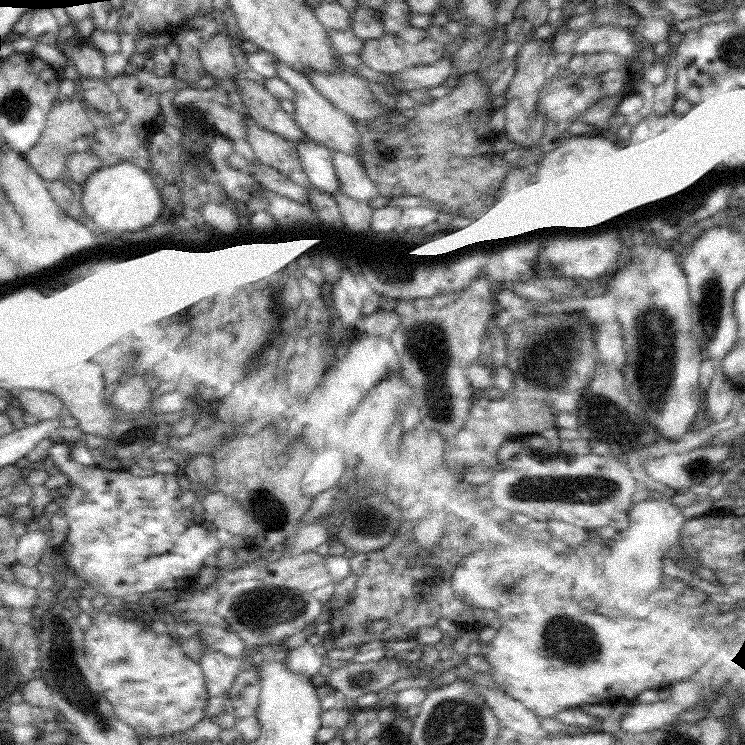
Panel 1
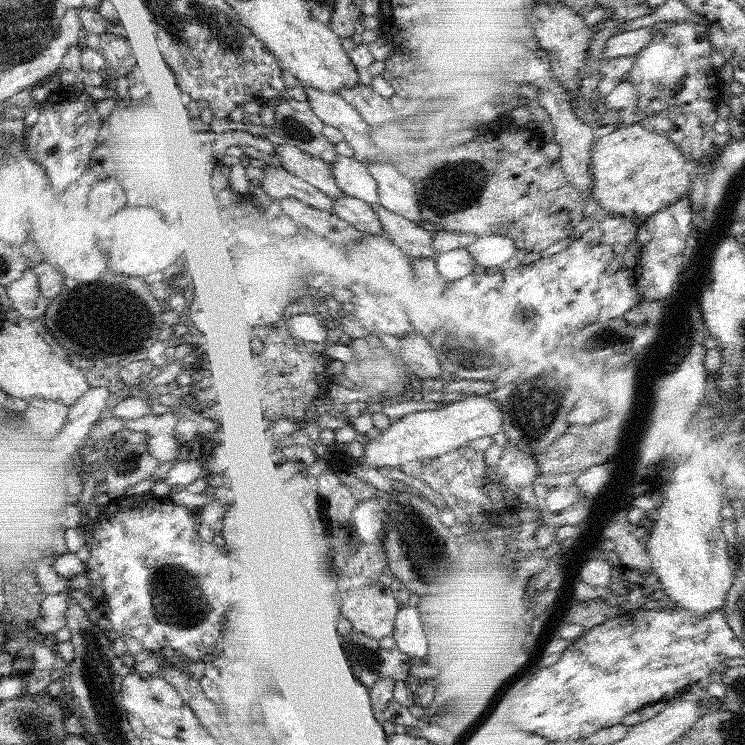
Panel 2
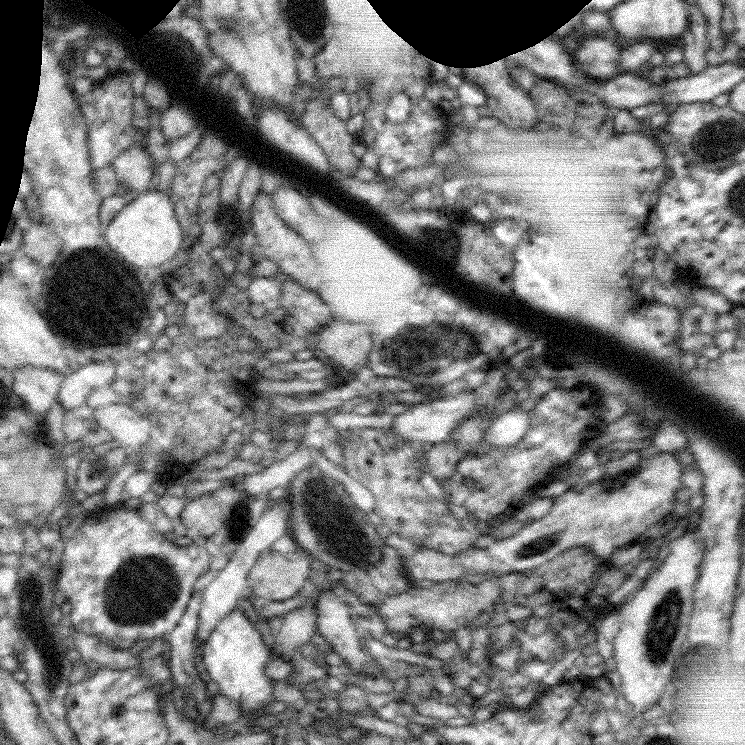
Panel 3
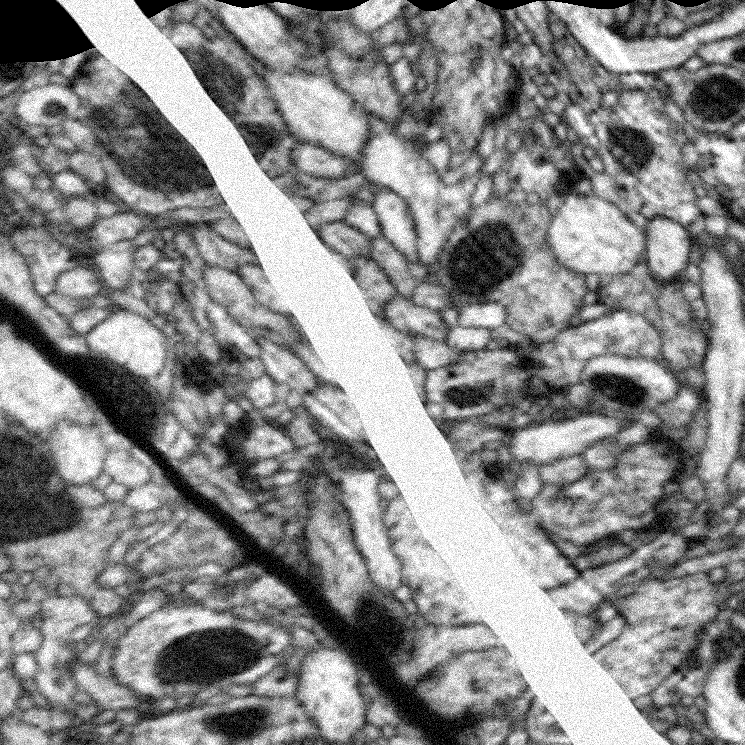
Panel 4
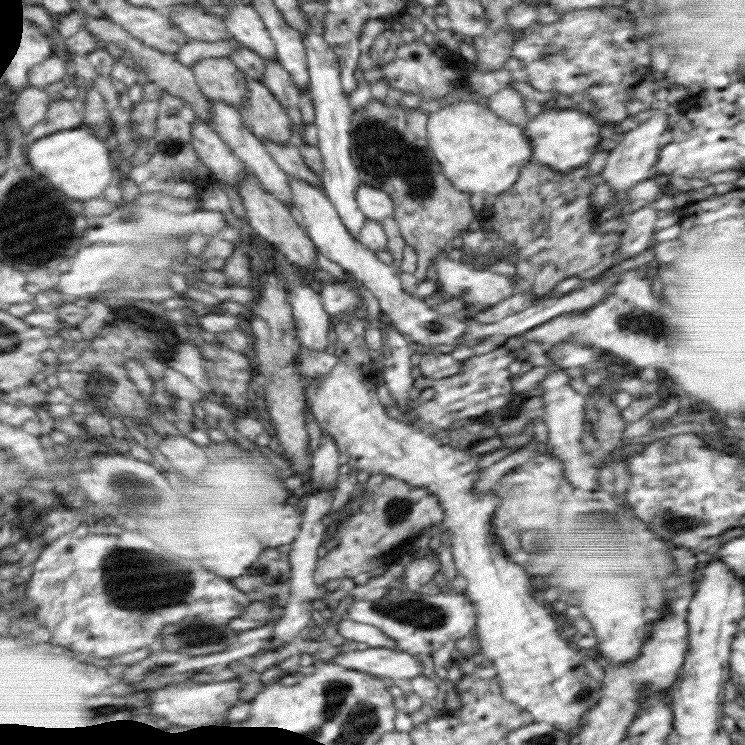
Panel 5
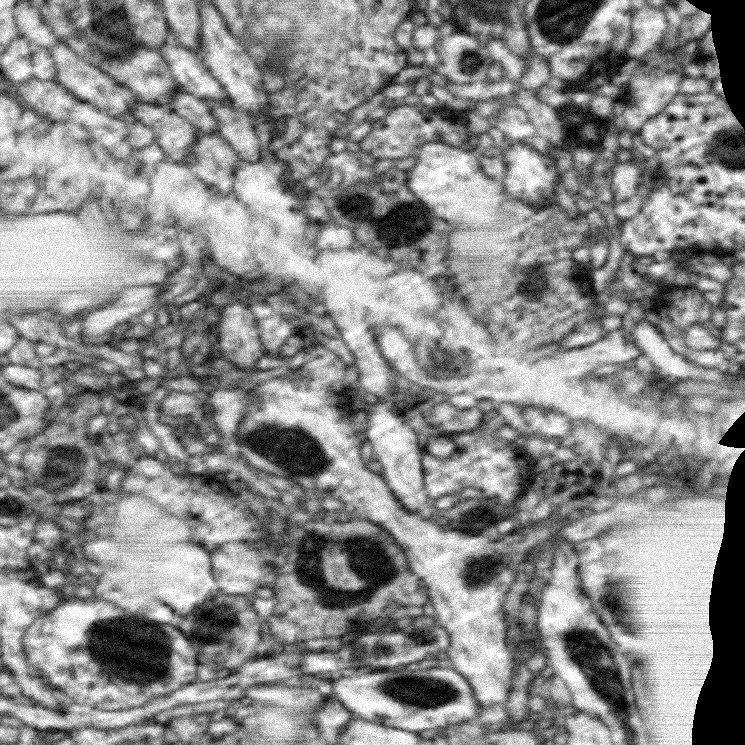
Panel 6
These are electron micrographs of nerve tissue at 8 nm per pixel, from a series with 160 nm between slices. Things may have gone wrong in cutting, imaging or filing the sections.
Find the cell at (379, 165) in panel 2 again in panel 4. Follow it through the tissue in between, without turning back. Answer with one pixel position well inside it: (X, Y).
(396, 226)

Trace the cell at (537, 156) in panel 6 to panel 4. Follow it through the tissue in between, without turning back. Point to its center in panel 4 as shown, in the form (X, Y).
(668, 243)

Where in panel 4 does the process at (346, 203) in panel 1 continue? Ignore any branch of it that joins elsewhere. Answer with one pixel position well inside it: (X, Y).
(395, 265)

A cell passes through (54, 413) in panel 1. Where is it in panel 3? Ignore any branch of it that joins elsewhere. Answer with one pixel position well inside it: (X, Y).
(39, 387)

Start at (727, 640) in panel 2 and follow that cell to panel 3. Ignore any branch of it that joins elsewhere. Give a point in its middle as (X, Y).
(564, 716)

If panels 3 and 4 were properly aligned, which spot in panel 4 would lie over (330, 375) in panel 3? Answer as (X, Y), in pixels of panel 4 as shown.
(360, 461)

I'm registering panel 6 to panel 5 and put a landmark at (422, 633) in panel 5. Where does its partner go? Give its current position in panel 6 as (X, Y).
(397, 704)

